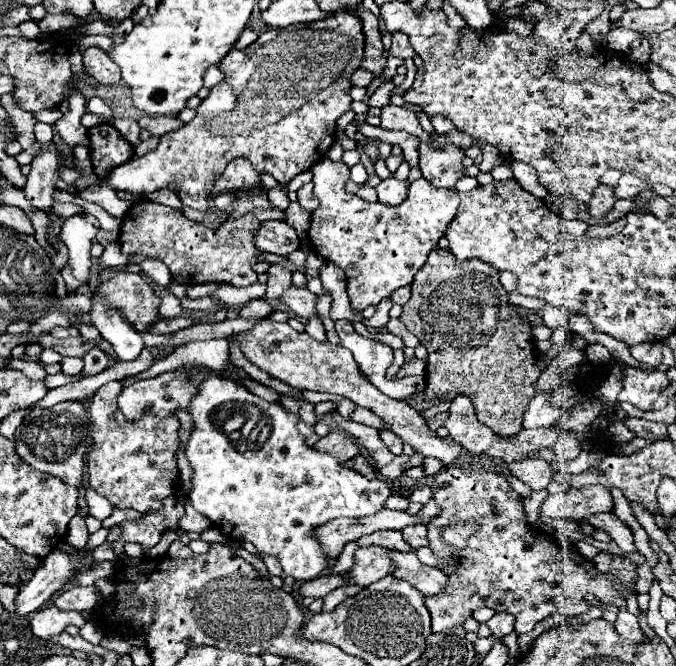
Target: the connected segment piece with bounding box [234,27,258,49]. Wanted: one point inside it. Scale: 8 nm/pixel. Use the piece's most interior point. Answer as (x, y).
(249, 36)

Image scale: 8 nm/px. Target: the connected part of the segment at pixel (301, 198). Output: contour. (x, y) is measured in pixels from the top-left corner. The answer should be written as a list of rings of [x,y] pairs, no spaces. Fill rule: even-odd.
[[[306,183],[298,189],[298,203],[308,211],[316,209],[316,199],[312,197],[312,183]]]

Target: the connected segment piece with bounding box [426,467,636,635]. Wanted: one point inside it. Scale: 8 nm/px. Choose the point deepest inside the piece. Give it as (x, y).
(508, 565)

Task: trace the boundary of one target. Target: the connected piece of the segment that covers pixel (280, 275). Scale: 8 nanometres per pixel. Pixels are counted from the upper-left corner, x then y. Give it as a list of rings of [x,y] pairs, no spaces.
[[[272,265],[268,269],[268,291],[266,291],[266,299],[268,301],[282,301],[282,295],[286,293],[286,289],[292,287],[292,273],[288,269],[284,269],[282,265]]]

